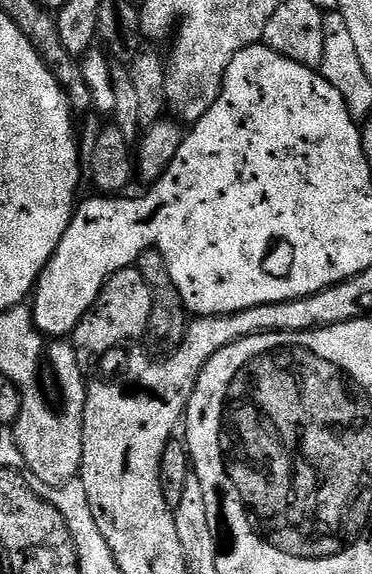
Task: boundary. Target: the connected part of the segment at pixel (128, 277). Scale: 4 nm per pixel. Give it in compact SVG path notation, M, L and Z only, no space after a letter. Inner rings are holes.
M139 268L122 269L114 273L105 282L98 299L86 315L87 333L79 331L74 334L73 345L78 350L80 365L95 365L99 357L105 356L110 349L117 348L122 341L127 341L130 337L142 338L149 323L149 311L153 311L153 295Z

